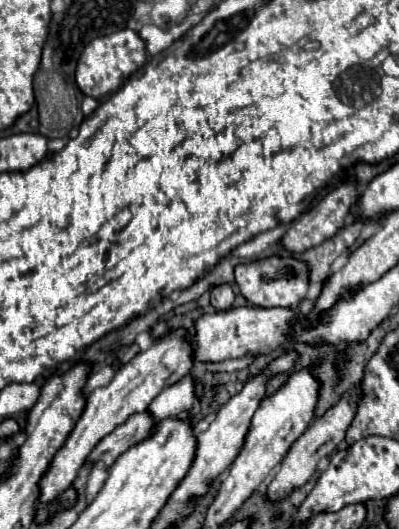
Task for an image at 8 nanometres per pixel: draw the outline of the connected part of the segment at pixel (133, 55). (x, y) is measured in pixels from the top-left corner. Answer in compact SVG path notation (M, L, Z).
M121 29L105 37L93 39L81 53L79 63L77 63L77 73L75 81L81 93L93 97L93 99L103 99L111 93L115 93L147 59L145 53L145 43L143 39L131 31L131 29Z

